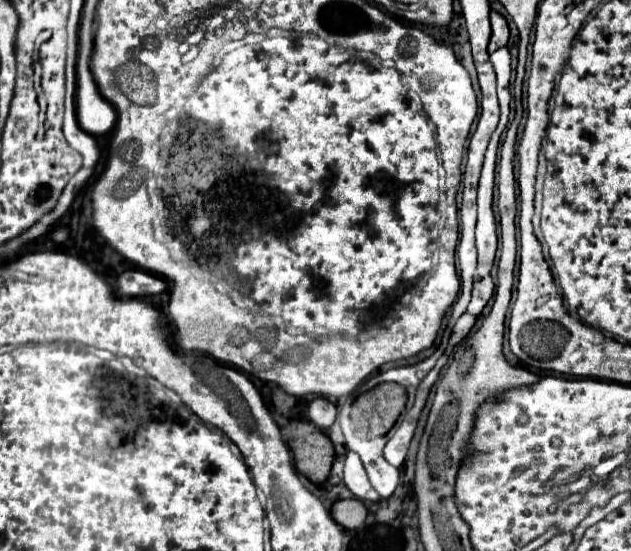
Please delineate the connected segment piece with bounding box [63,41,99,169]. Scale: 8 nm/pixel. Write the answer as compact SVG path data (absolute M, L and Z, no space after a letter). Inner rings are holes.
M73 41L71 57L67 57L67 97L65 97L65 123L63 133L67 143L83 155L83 165L87 169L95 169L99 163L99 149L93 139L93 135L79 129L77 117L75 117L75 61L77 61L77 41Z

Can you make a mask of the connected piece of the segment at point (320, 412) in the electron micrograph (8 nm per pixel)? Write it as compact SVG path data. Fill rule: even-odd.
M315 397L309 403L309 419L321 429L327 429L327 427L333 425L335 413L337 413L335 405L331 401L327 401L325 397Z

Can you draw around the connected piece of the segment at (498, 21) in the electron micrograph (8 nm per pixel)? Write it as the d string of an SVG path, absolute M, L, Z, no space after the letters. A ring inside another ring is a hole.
M491 11L491 27L493 27L493 35L489 41L489 53L493 53L499 47L505 47L509 41L509 27L501 13Z

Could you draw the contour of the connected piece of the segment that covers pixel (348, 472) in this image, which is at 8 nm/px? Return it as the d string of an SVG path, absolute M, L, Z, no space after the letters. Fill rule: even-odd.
M347 453L345 457L345 473L343 473L343 481L345 485L349 487L349 491L361 499L361 501L381 501L381 497L375 493L375 489L371 487L369 479L367 479L367 473L363 469L363 463L359 461L359 455L357 453Z

